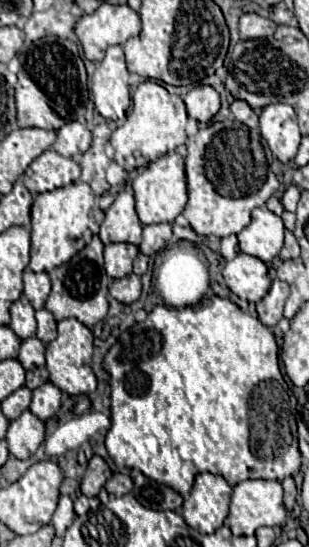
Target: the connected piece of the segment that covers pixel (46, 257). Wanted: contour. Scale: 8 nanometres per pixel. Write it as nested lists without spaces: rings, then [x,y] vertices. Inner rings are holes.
[[[77,182],[53,192],[39,194],[31,208],[31,262],[33,272],[51,272],[53,268],[69,262],[77,252],[81,252],[95,234],[105,214],[97,204],[97,196],[89,184]]]

